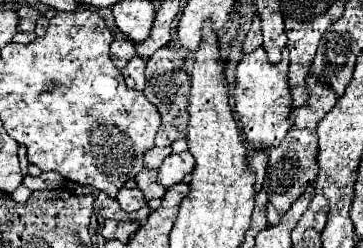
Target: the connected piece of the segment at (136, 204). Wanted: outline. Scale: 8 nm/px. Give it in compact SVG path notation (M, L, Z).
M122 187L122 191L118 193L118 203L122 207L122 211L126 213L136 213L138 209L142 209L148 201L144 197L144 193L140 189L126 189Z

